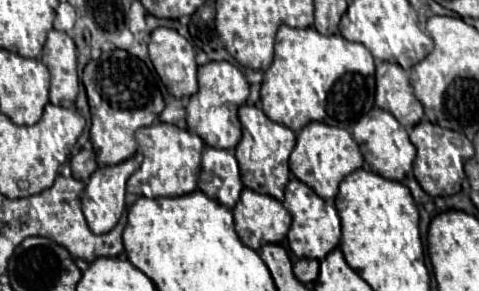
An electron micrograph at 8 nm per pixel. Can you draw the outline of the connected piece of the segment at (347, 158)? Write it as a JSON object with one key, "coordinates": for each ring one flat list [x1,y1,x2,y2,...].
{"coordinates":[[309,122,309,126,305,126,297,134,297,144,289,158,291,172,301,182,305,182,309,188,313,188,317,192,317,196,321,196,325,200,335,198,339,182,361,166,363,166,363,156,361,156,359,146,355,144,353,136,345,128,329,126,323,122]]}

